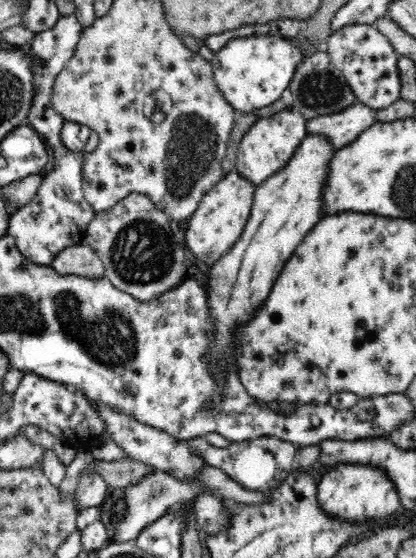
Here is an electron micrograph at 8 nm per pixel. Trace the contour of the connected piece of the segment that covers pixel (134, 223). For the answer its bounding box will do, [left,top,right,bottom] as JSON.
[84,193,190,302]

